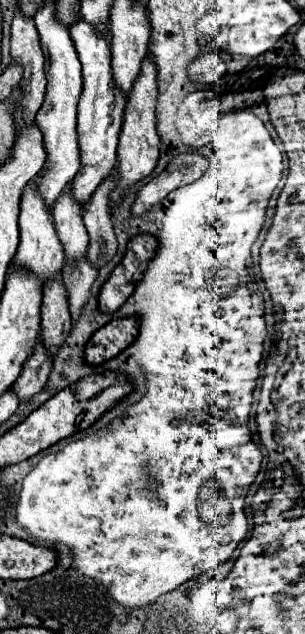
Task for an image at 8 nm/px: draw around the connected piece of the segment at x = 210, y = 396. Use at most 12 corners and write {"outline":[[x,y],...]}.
{"outline":[[218,118],[140,314],[144,398],[44,456],[18,520],[146,606],[248,532],[282,152]]}

